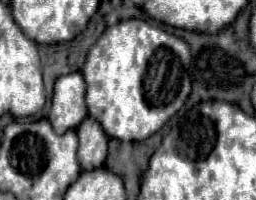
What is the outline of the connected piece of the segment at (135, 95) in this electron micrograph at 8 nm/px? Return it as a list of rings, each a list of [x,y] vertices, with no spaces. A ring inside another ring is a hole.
[[[121,20],[107,26],[101,38],[87,52],[81,70],[87,92],[87,110],[97,118],[109,138],[125,142],[147,140],[185,104],[191,92],[189,46],[145,20]]]

